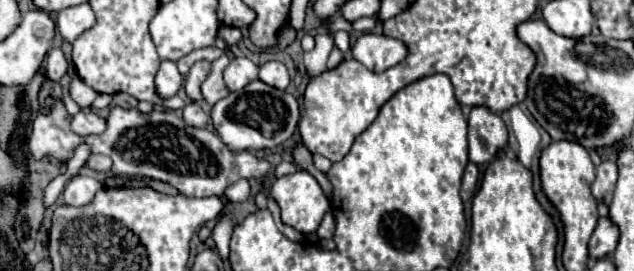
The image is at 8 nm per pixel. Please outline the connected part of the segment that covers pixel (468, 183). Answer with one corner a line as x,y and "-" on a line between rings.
468,163
466,171
464,171
464,177
462,177
462,191
460,191
462,199
464,201
472,199
476,189
478,189
478,167
474,163

